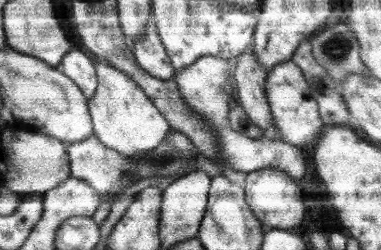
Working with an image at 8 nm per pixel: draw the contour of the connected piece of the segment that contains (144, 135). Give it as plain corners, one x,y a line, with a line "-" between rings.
97,59
96,72
99,73
99,90
89,99
94,134
108,148
114,148
125,156
140,155
158,147
172,128
156,104
126,72
107,60

